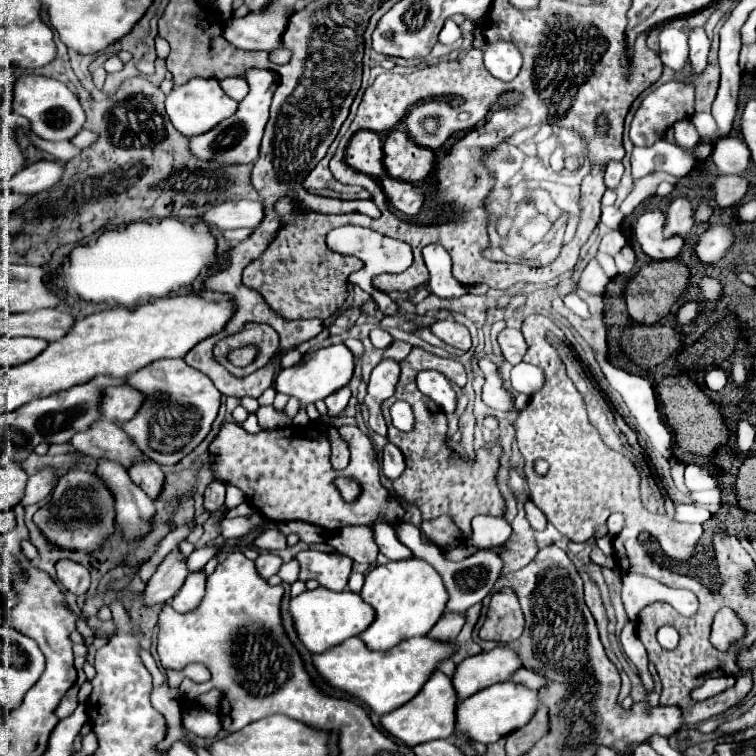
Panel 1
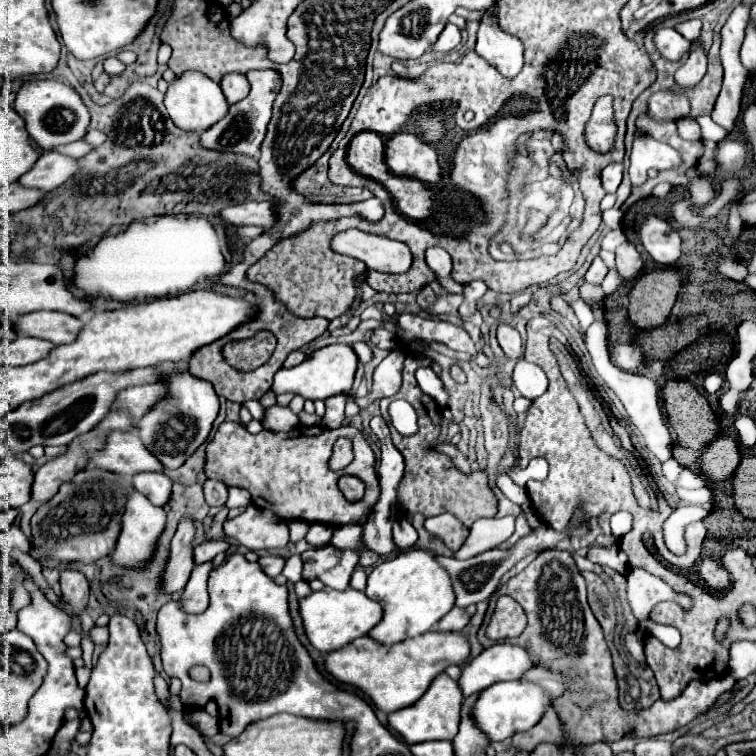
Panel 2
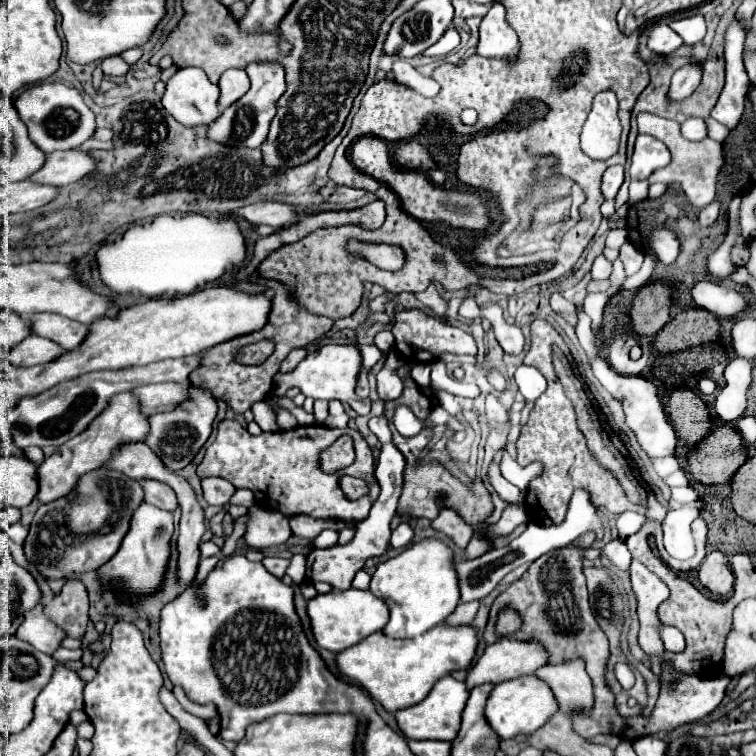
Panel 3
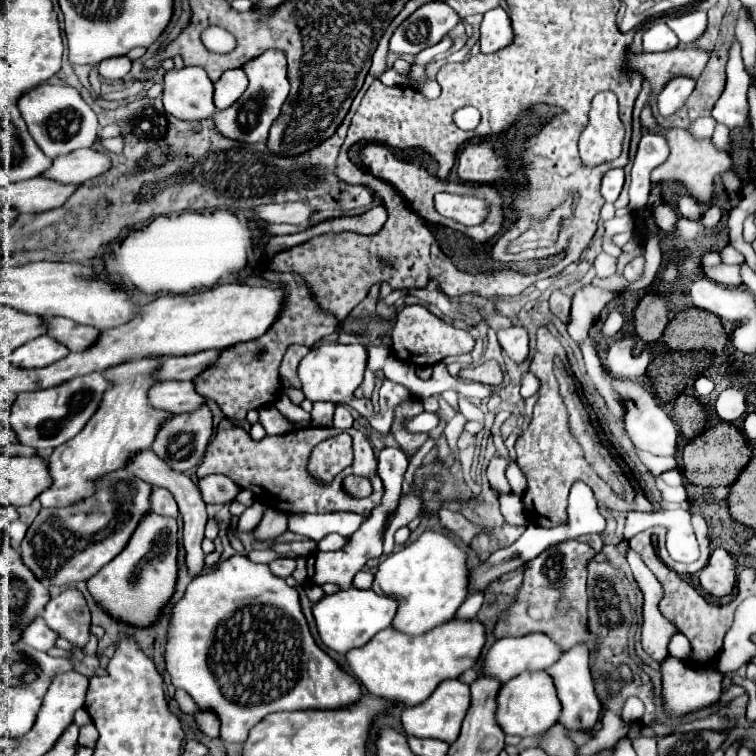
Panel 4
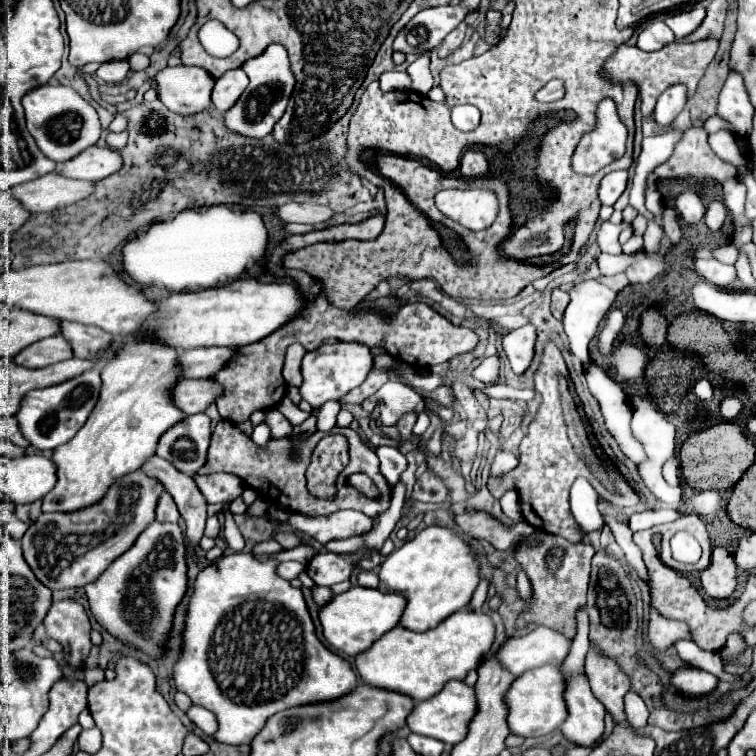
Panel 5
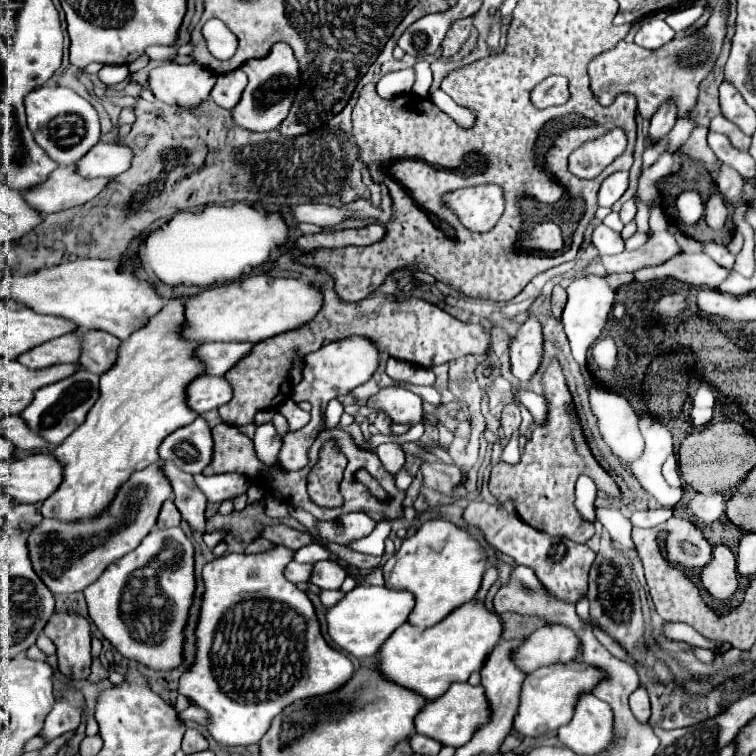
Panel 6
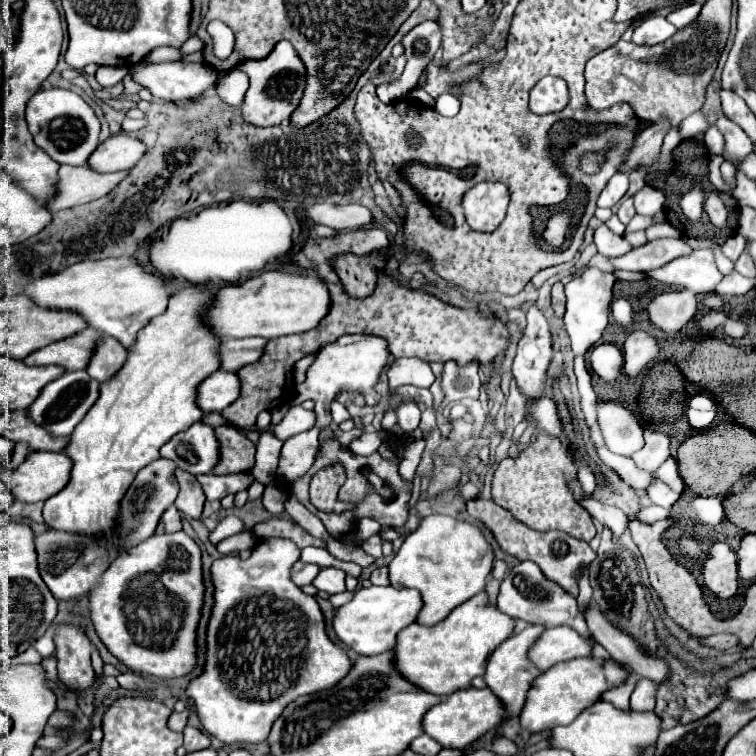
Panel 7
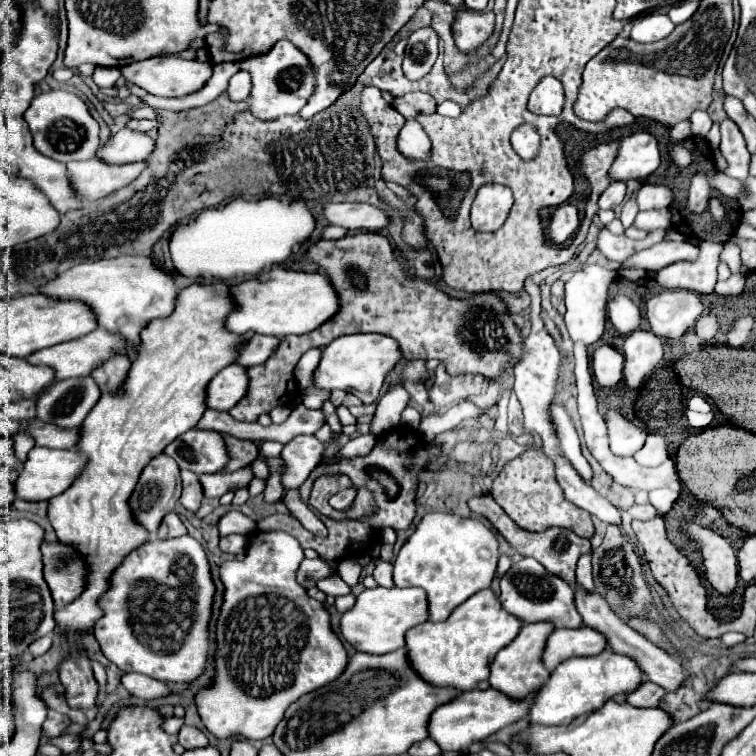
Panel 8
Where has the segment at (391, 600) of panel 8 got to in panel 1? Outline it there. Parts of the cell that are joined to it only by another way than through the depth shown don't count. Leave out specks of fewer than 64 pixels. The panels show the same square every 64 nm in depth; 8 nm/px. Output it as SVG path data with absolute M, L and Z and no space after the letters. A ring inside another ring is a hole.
M318 586L316 590L306 590L290 600L290 616L300 642L316 654L366 630L374 620L374 610L354 592L332 592L324 586Z

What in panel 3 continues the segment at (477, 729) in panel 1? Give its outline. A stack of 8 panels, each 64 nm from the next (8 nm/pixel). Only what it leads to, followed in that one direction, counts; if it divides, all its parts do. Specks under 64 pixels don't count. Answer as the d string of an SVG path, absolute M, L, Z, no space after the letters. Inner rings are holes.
M520 676L508 682L500 682L492 688L484 706L484 718L500 740L508 740L518 734L532 734L534 730L544 726L556 710L556 698L542 680L538 680L536 676Z

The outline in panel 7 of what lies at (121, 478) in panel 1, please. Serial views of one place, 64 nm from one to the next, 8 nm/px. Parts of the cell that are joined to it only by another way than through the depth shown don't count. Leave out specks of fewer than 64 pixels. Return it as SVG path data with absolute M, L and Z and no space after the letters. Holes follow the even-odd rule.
M182 530L174 532L174 534L154 534L148 540L140 542L138 546L134 546L132 550L124 552L120 558L116 558L108 570L102 574L102 584L96 584L90 592L88 592L88 602L90 602L90 618L94 622L94 628L98 632L98 636L102 638L102 642L106 644L106 648L128 668L140 672L140 674L150 674L150 676L158 676L158 678L178 678L184 676L188 672L192 672L194 664L196 664L196 624L200 620L200 608L202 608L202 594L204 594L204 586L202 586L202 566L200 566L200 546Z

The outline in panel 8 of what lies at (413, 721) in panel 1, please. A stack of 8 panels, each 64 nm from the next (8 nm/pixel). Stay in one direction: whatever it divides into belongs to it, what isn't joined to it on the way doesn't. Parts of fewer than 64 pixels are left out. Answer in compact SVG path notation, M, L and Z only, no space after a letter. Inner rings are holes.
M494 688L462 692L458 698L450 700L448 704L442 704L432 712L428 722L428 734L442 748L442 752L466 750L470 744L484 740L490 734L498 732L500 728L524 718L530 710L530 704L532 704L532 694L526 696L522 702L514 702L502 692L496 692Z

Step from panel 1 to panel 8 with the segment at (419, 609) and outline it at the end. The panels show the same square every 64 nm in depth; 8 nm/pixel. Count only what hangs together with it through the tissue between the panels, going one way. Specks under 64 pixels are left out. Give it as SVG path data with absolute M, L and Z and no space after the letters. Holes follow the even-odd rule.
M430 512L416 526L414 534L404 542L394 560L396 586L420 586L428 596L428 620L440 622L450 612L466 602L472 594L490 586L496 574L498 540L480 520L462 518L456 514Z

